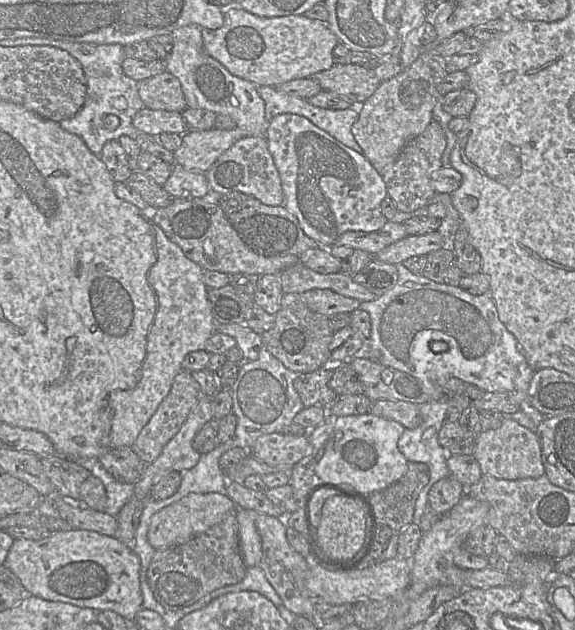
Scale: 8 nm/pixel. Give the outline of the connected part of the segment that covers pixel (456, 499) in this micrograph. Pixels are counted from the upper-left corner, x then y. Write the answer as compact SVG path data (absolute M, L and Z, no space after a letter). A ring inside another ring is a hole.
M449 475L437 481L430 489L430 507L438 514L445 515L455 507L466 494L466 488L454 476Z

